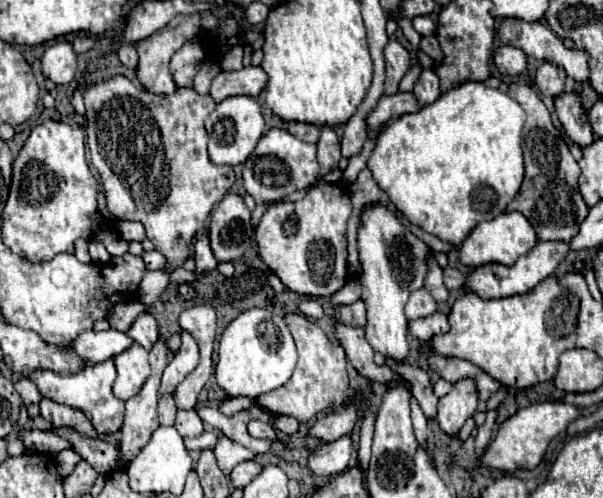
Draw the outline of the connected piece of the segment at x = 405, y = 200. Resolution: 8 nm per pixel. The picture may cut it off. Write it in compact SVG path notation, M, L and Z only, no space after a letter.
M465 81L443 93L435 103L421 107L417 113L393 119L379 135L367 167L373 171L377 185L391 197L397 209L423 231L441 241L461 245L477 223L495 219L517 195L524 179L521 131L525 111L507 93L487 87L483 81Z

